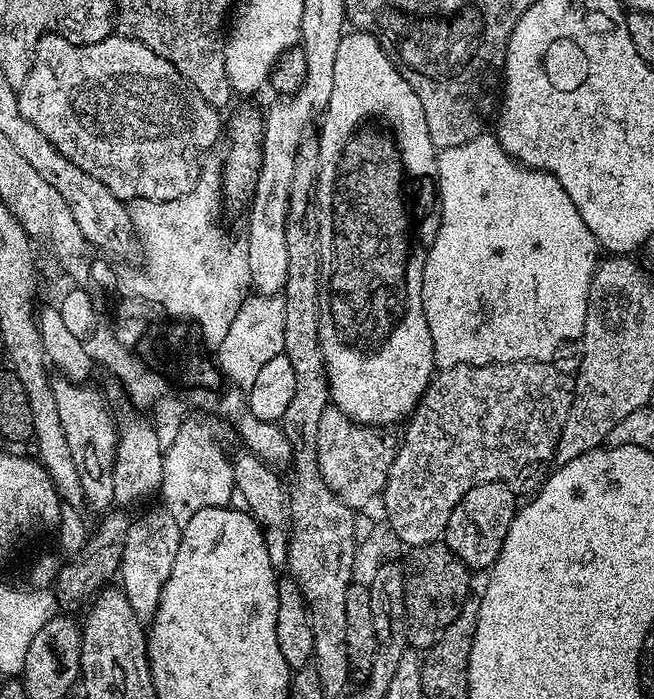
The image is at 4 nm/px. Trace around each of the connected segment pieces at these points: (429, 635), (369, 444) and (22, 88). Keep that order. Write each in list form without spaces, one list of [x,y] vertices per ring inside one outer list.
[[[443,542],[421,544],[413,547],[411,552],[412,557],[404,568],[406,636],[413,649],[427,650],[442,634],[442,630],[446,630],[446,626],[458,618],[462,606],[470,598],[470,569]]]
[[[330,406],[322,410],[322,419],[318,421],[318,470],[322,470],[322,478],[326,486],[330,486],[332,493],[337,496],[343,504],[353,510],[364,510],[372,499],[379,497],[384,490],[384,484],[388,481],[388,467],[392,459],[396,457],[397,441],[387,436],[387,431],[376,426],[359,424],[350,419],[342,410]]]
[[[49,30],[41,36],[38,42],[37,56],[32,63],[30,74],[24,79],[23,84],[19,85],[16,94],[22,118],[34,122],[34,126],[38,126],[38,130],[42,130],[42,134],[46,134],[46,138],[50,142],[54,142],[54,146],[59,152],[66,158],[70,158],[70,162],[74,162],[74,166],[78,166],[83,172],[90,174],[90,178],[98,178],[98,182],[102,182],[102,186],[106,186],[106,190],[110,190],[110,194],[114,194],[122,201],[177,200],[182,198],[182,194],[190,194],[190,190],[194,190],[194,186],[198,182],[200,161],[204,159],[209,150],[217,147],[216,139],[219,136],[221,139],[221,109],[217,105],[206,102],[206,98],[202,98],[200,92],[195,91],[186,83],[182,74],[178,74],[178,70],[169,60],[162,58],[145,44],[129,40],[127,36],[119,34],[113,34],[106,37],[105,40],[99,40],[93,44],[82,44],[72,38],[67,40],[66,37],[59,36],[60,34],[59,31]]]

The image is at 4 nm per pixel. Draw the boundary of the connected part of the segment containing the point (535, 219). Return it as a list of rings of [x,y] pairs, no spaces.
[[[481,134],[462,146],[439,149],[436,157],[436,174],[438,177],[438,203],[440,205],[440,225],[434,242],[428,245],[428,257],[424,263],[424,285],[422,286],[422,302],[426,326],[432,335],[432,349],[436,359],[436,368],[443,370],[453,368],[456,364],[509,364],[519,360],[553,359],[552,355],[567,340],[579,341],[584,335],[588,295],[592,275],[598,267],[598,245],[594,234],[586,226],[582,214],[578,214],[578,206],[562,190],[558,178],[548,172],[537,172],[535,168],[526,168],[516,163],[511,156],[502,150],[495,135]]]

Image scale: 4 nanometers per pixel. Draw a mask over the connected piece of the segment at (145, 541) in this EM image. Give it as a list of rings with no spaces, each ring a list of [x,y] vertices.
[[[165,510],[148,512],[145,516],[136,516],[126,534],[126,546],[122,550],[119,583],[130,602],[130,610],[141,622],[151,621],[162,598],[162,586],[174,570],[174,554],[178,554],[180,529],[182,524]]]

